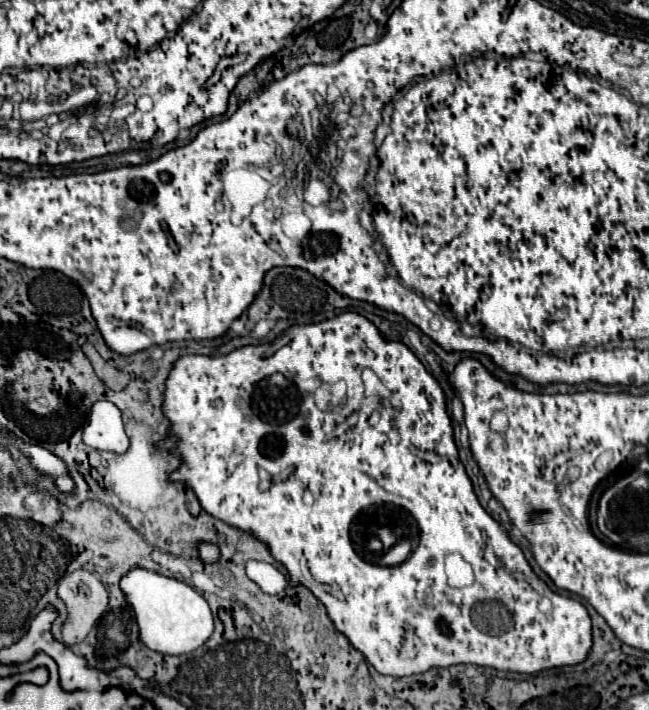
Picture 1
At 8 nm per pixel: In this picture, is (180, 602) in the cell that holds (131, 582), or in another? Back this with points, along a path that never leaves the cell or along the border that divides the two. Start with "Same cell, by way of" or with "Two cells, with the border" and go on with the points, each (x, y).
Same cell, by way of (156, 593)

